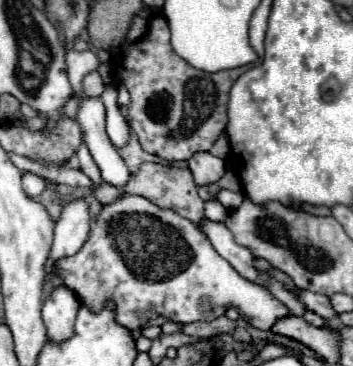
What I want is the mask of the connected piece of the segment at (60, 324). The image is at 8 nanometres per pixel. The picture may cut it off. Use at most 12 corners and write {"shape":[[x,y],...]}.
{"shape":[[58,286],[42,306],[48,340],[72,336],[82,302]]}

